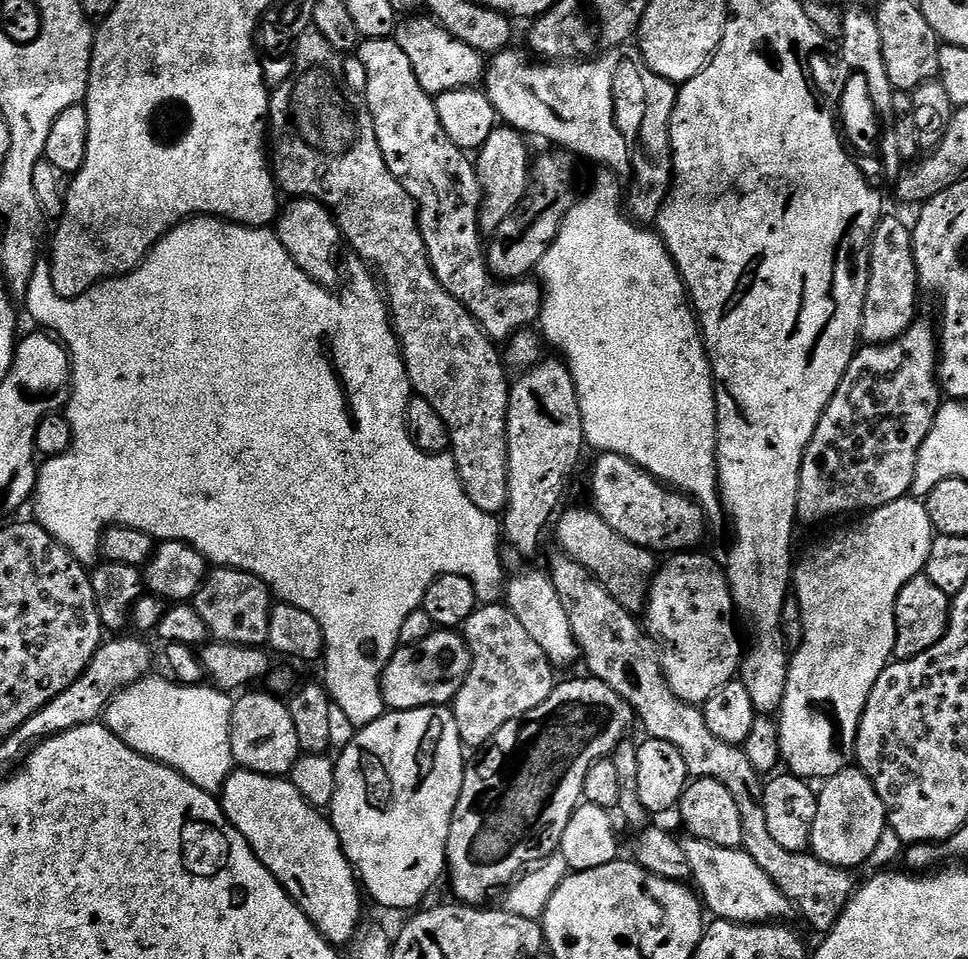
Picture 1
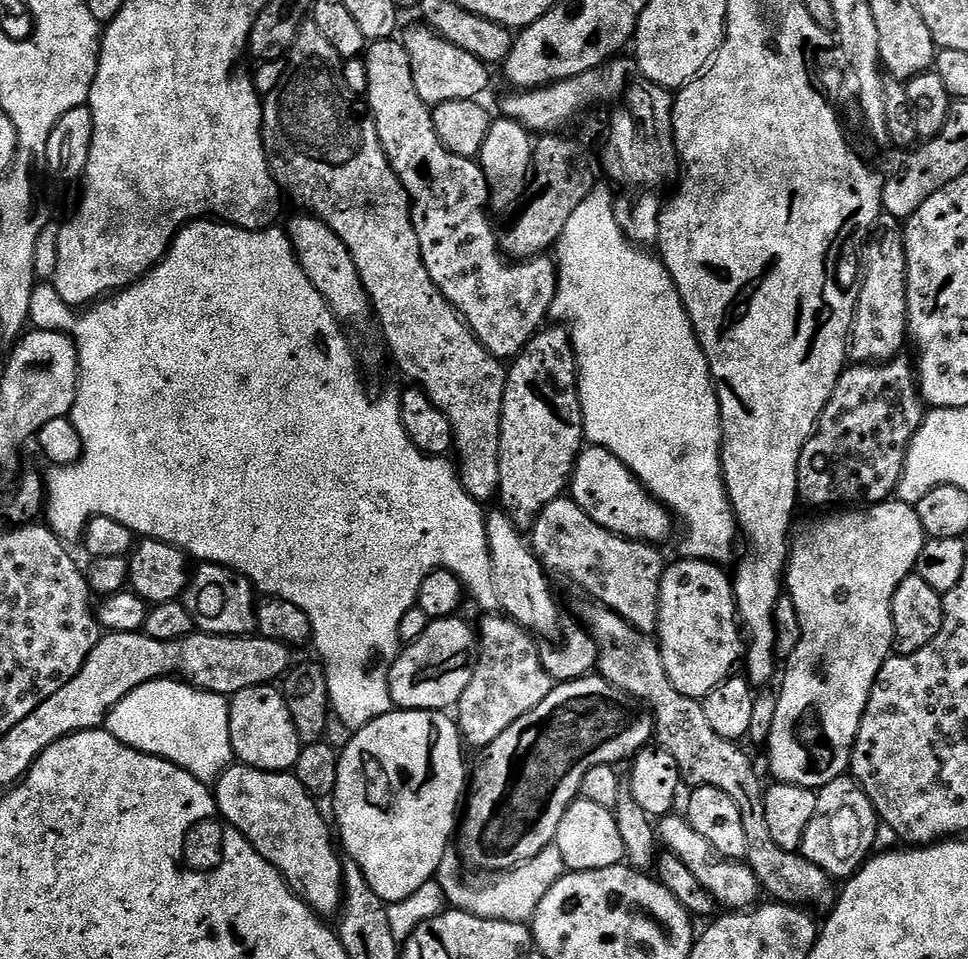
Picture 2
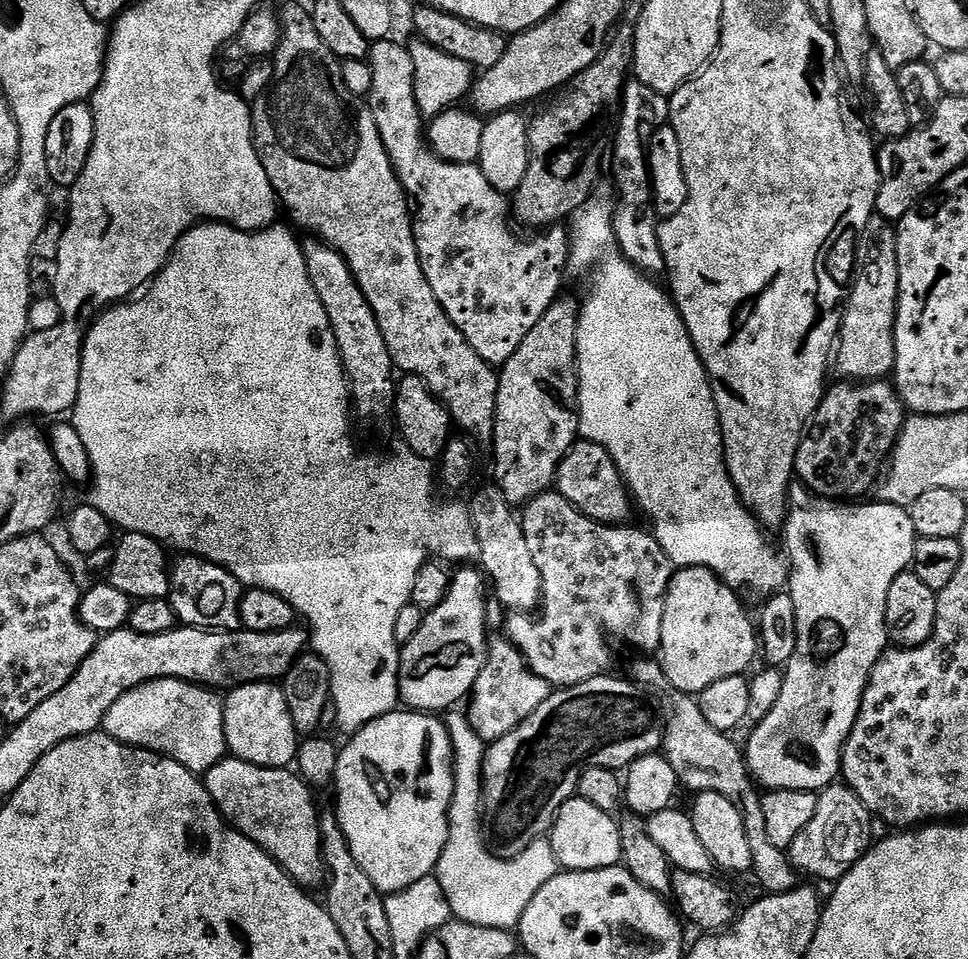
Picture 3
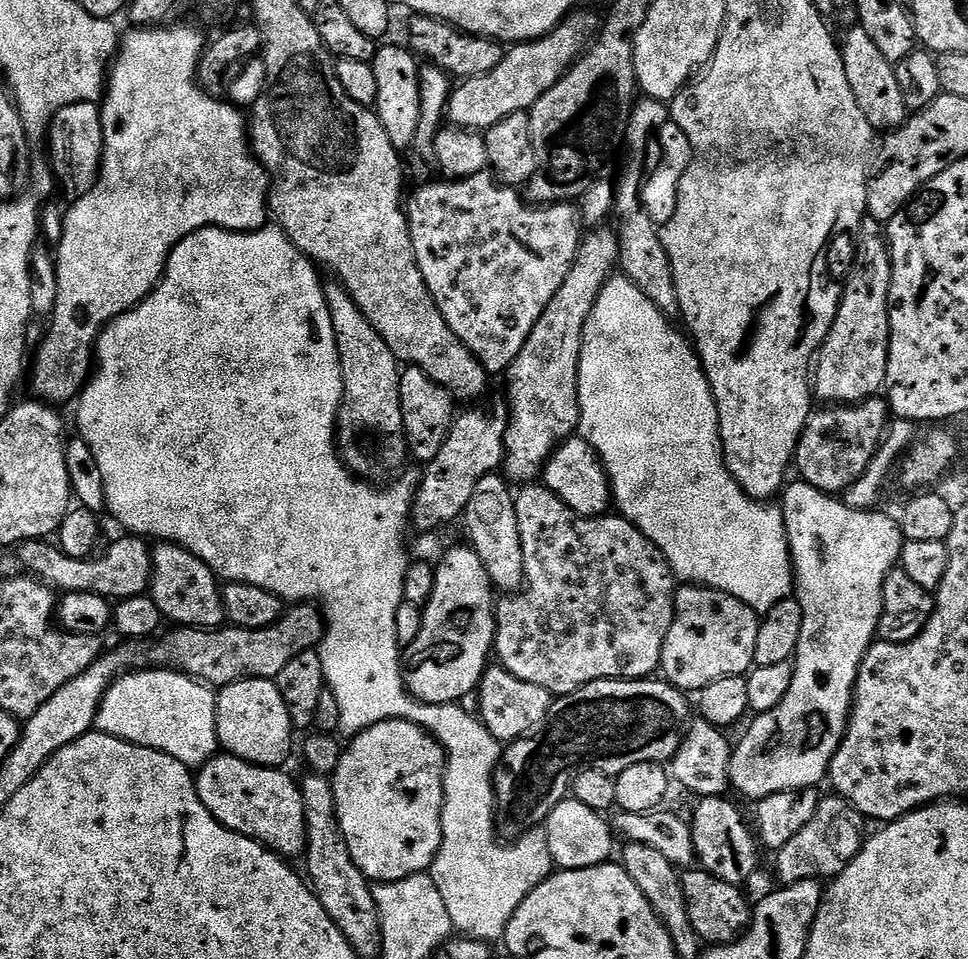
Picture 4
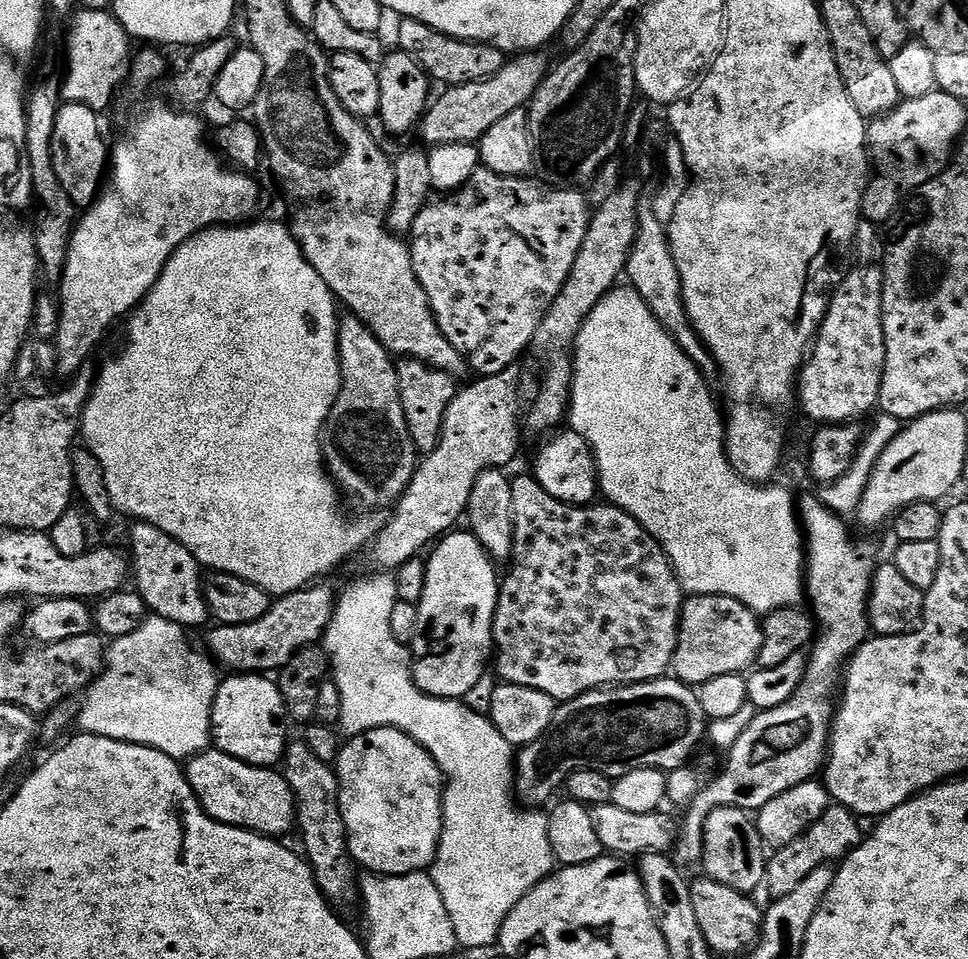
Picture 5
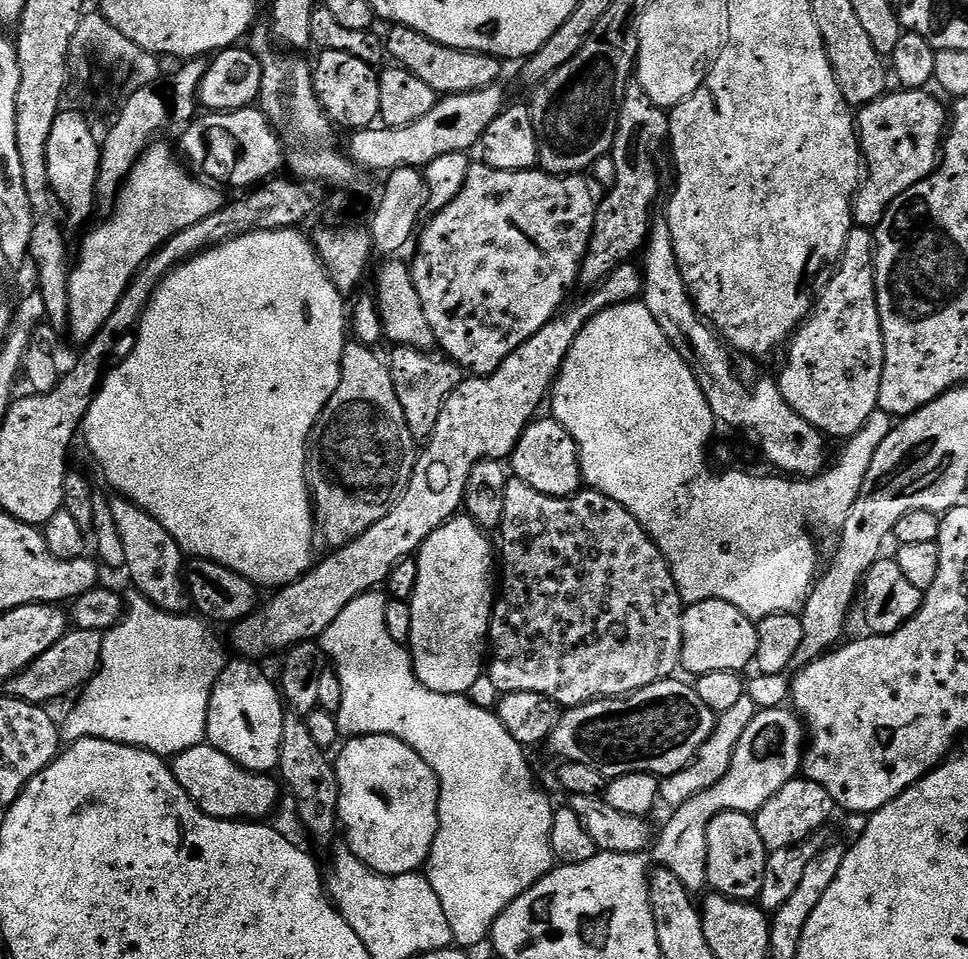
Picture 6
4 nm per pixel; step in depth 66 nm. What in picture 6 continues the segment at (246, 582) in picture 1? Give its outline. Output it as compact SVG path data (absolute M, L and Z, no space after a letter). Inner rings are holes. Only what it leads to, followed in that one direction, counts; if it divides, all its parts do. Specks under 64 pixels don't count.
M121 496L115 497L110 506L118 534L121 535L122 550L125 551L124 570L128 572L134 590L163 611L187 613L190 601L188 585L184 582L186 553L176 545L176 537L170 535L157 520L150 518L150 514Z

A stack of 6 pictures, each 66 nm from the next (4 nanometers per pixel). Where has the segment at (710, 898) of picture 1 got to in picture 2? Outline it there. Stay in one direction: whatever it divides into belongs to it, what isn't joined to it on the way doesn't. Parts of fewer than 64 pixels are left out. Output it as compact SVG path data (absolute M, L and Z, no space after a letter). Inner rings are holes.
M669 814L659 821L659 843L667 851L682 858L682 862L686 862L690 874L698 878L700 885L716 899L717 905L724 907L725 904L728 910L747 910L753 907L761 899L759 896L762 896L762 889L747 862L717 858L710 842L706 842L706 838L702 838L702 834L698 834L698 830L694 830L694 826L690 826L683 815L676 815Z

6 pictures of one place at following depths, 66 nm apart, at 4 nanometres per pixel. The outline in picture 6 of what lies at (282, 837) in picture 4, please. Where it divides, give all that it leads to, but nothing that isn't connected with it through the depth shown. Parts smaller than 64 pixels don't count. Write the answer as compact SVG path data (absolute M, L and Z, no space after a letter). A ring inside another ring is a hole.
M207 742L182 750L171 757L172 773L178 778L178 786L190 794L190 798L208 816L219 820L238 820L241 822L260 822L276 808L282 796L282 788L271 775L251 772L238 766L222 750Z

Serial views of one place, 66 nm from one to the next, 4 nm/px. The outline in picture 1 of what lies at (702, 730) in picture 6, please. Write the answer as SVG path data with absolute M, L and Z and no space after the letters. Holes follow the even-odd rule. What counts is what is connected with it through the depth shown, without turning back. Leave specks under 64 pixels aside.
M583 679L568 680L565 684L564 681L557 683L550 694L550 698L546 698L546 702L542 702L542 706L534 706L534 710L530 710L530 714L522 714L522 718L514 718L514 722L506 722L506 726L502 726L502 730L498 730L498 734L494 734L494 738L489 740L482 750L473 755L476 757L473 760L471 757L467 761L464 770L464 781L462 782L462 794L458 798L458 806L454 810L454 818L450 822L448 862L446 865L446 880L452 883L452 892L456 895L453 897L459 903L473 906L483 905L485 903L484 899L495 888L502 887L501 889L503 889L505 886L511 885L521 873L539 864L540 861L553 855L559 849L567 823L570 822L576 808L584 800L586 770L590 770L590 766L594 766L594 762L611 757L617 746L629 735L628 731L631 730L632 724L634 728L637 723L636 713L632 711L632 707L621 696L614 694L614 690L610 690L610 686L606 686L600 680Z

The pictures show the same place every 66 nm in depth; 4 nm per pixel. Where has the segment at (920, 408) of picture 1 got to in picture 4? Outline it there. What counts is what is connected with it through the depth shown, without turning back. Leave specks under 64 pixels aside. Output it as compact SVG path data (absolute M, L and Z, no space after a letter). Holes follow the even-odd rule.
M879 395L860 400L857 404L824 406L813 411L800 435L796 447L794 468L799 479L810 482L829 494L843 494L870 466L880 441L890 428L890 409L887 399Z

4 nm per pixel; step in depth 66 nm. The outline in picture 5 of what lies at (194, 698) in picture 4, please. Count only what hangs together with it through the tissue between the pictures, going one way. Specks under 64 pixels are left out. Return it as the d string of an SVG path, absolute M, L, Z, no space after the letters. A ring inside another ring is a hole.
M149 615L134 632L113 639L106 652L106 667L87 689L88 697L80 708L80 716L78 712L79 731L127 744L150 746L178 761L205 751L212 744L212 707L216 697L218 668L203 651L195 652L188 645L187 636L187 631L180 624Z

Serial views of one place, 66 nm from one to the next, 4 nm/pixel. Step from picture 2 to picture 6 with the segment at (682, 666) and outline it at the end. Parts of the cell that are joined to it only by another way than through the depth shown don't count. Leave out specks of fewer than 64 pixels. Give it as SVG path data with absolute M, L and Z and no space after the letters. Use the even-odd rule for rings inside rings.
M707 600L697 604L687 605L682 617L682 650L680 651L680 668L688 671L692 678L702 674L714 674L717 670L727 672L745 671L744 667L751 665L756 659L758 650L758 634L756 633L757 621L751 620L738 606L730 606L730 602L721 600Z

